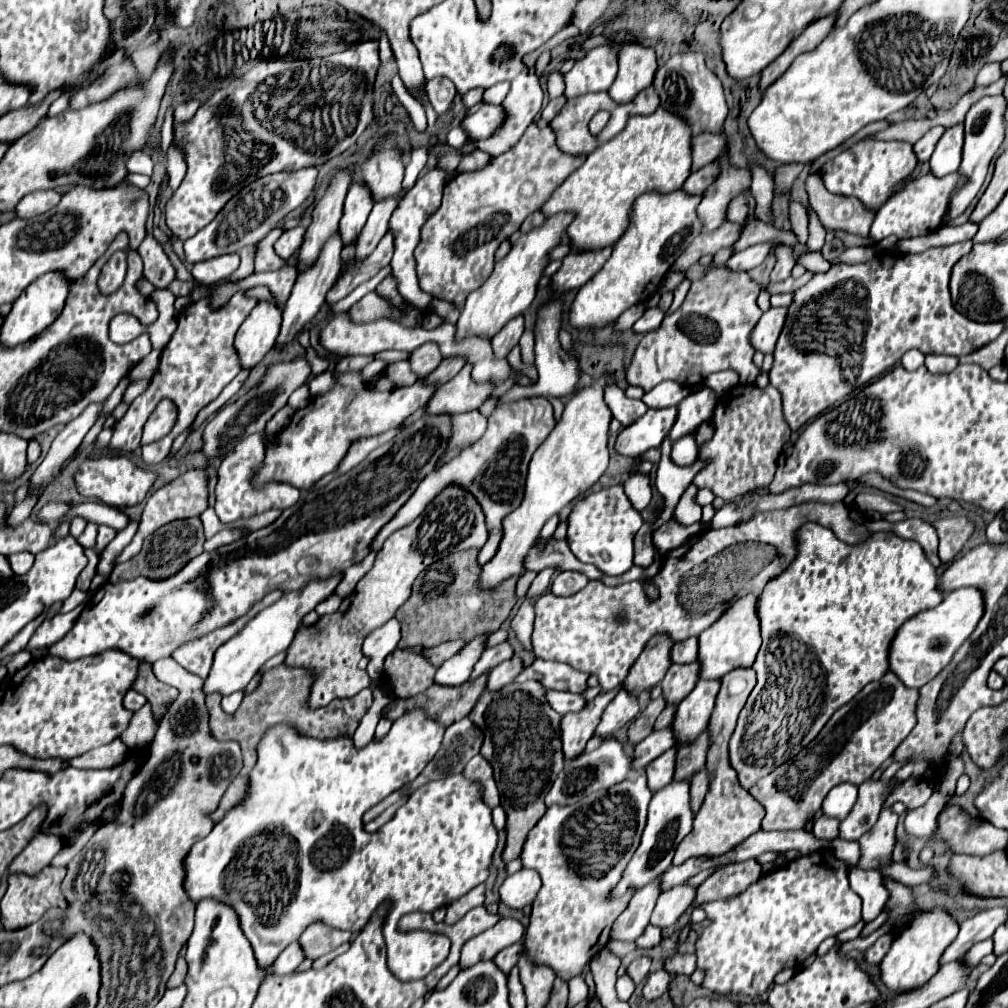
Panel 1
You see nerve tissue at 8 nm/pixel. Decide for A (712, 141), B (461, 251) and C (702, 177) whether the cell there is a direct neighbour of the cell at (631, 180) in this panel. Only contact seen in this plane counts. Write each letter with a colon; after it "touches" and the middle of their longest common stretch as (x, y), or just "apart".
A: touches (691, 153)
B: touches (562, 182)
C: touches (685, 179)

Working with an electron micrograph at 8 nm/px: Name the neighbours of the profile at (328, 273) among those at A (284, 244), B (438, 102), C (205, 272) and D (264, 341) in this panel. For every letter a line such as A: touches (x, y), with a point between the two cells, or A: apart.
A: apart
B: apart
C: apart
D: touches (279, 327)

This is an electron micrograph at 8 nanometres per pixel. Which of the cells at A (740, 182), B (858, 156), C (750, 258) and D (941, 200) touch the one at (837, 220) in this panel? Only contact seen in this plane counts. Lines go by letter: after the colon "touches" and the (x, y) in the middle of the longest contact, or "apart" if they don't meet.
A: apart
B: touches (844, 195)
C: apart
D: touches (871, 225)

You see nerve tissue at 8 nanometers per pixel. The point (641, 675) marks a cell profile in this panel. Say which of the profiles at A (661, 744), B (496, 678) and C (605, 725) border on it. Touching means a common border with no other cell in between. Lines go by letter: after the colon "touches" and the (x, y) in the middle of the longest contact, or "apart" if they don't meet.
A: apart
B: apart
C: touches (630, 690)

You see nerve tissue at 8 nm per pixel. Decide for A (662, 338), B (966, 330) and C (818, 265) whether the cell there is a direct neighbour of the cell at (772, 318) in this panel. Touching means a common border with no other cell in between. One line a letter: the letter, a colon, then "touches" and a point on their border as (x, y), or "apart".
A: touches (752, 332)
B: touches (781, 330)
C: apart

